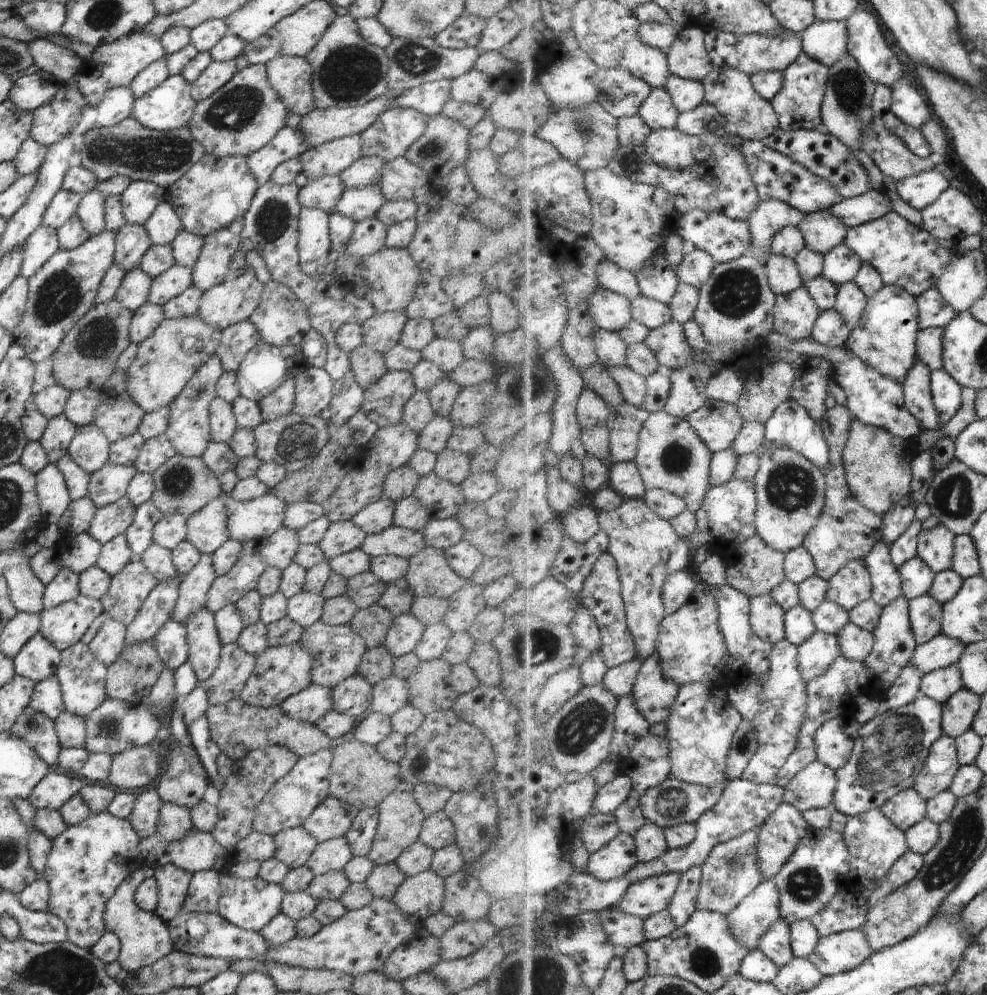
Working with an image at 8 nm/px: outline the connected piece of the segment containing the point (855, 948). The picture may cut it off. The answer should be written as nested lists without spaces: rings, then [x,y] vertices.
[[[864,928],[844,931],[820,939],[819,948],[810,957],[826,977],[844,974],[859,969],[874,953],[868,935]]]

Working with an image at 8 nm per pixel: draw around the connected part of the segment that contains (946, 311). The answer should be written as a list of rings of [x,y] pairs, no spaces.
[[[939,288],[928,290],[922,297],[918,296],[921,330],[932,327],[948,328],[960,313],[948,302]]]

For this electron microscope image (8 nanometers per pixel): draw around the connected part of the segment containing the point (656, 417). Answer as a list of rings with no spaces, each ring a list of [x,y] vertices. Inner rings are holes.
[[[655,411],[647,420],[640,436],[639,456],[636,462],[642,472],[646,488],[664,488],[687,500],[692,512],[698,512],[707,501],[712,486],[712,464],[715,451],[704,442],[689,419],[664,411]]]

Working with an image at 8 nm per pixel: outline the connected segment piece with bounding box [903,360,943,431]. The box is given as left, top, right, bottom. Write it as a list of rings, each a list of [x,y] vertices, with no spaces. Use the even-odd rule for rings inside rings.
[[[919,360],[903,384],[908,408],[923,423],[924,431],[943,428],[943,419],[932,390],[932,373],[933,370]]]

